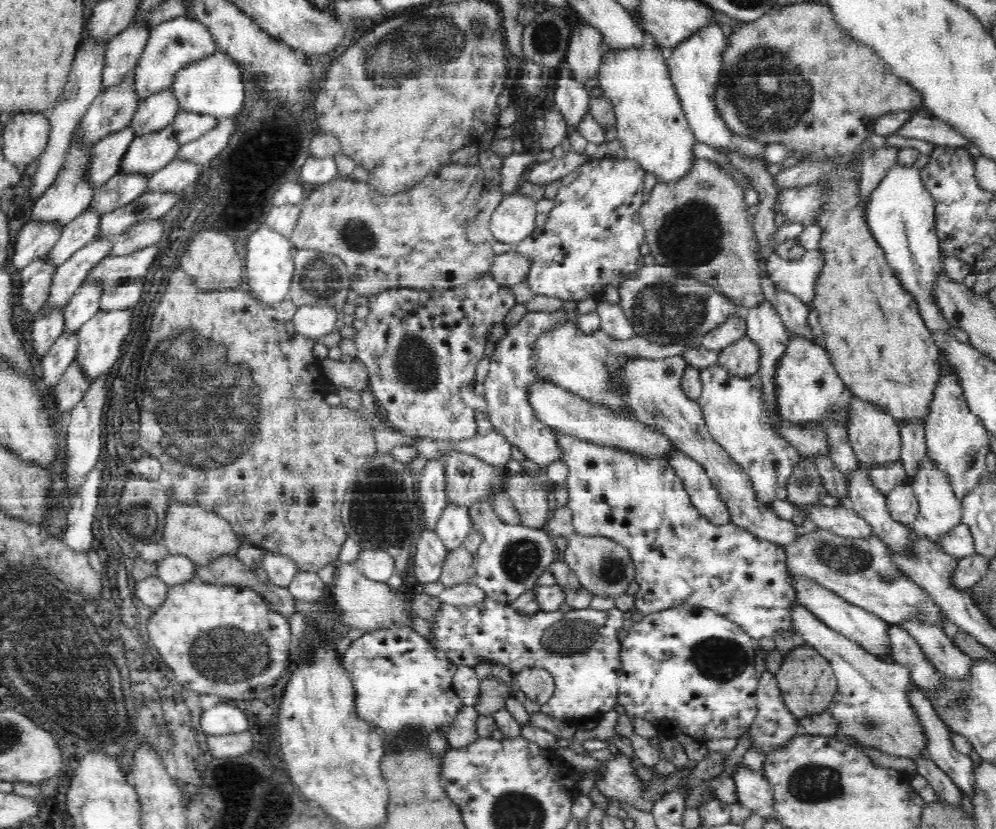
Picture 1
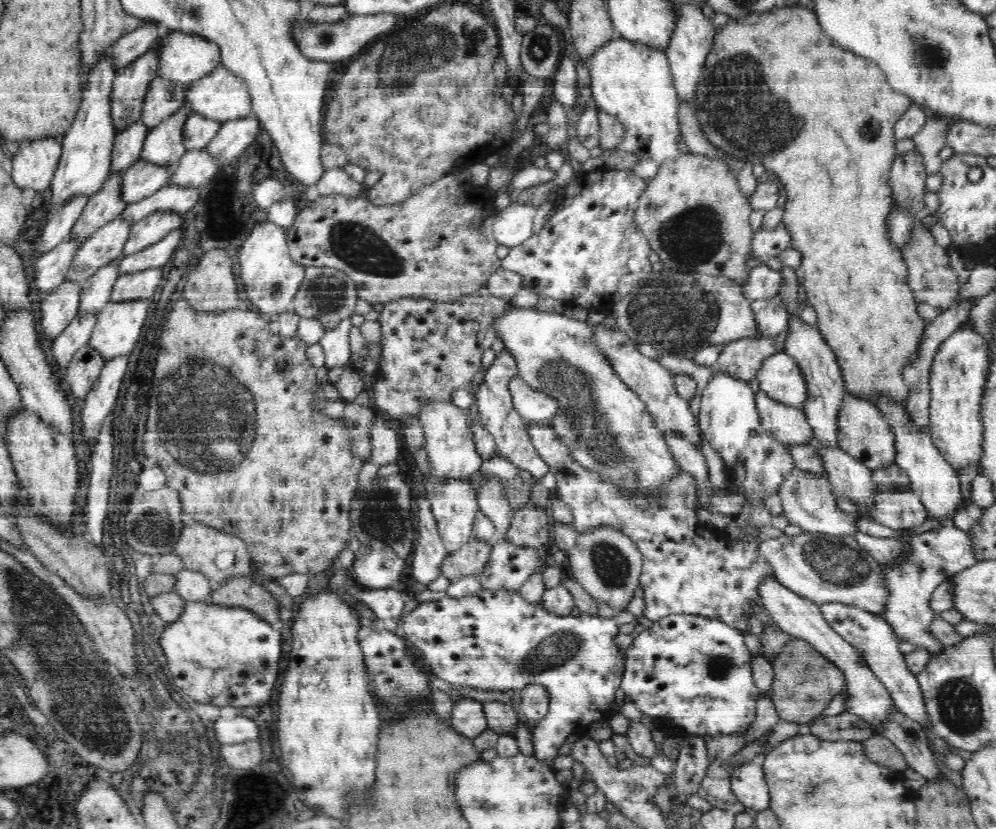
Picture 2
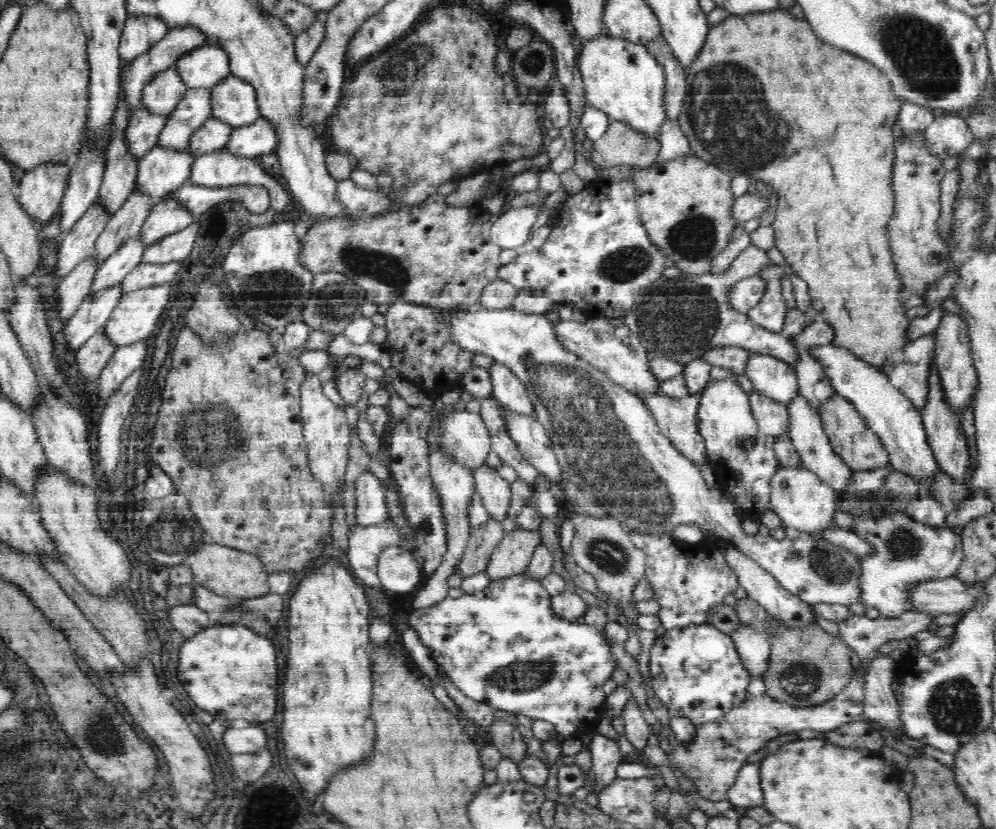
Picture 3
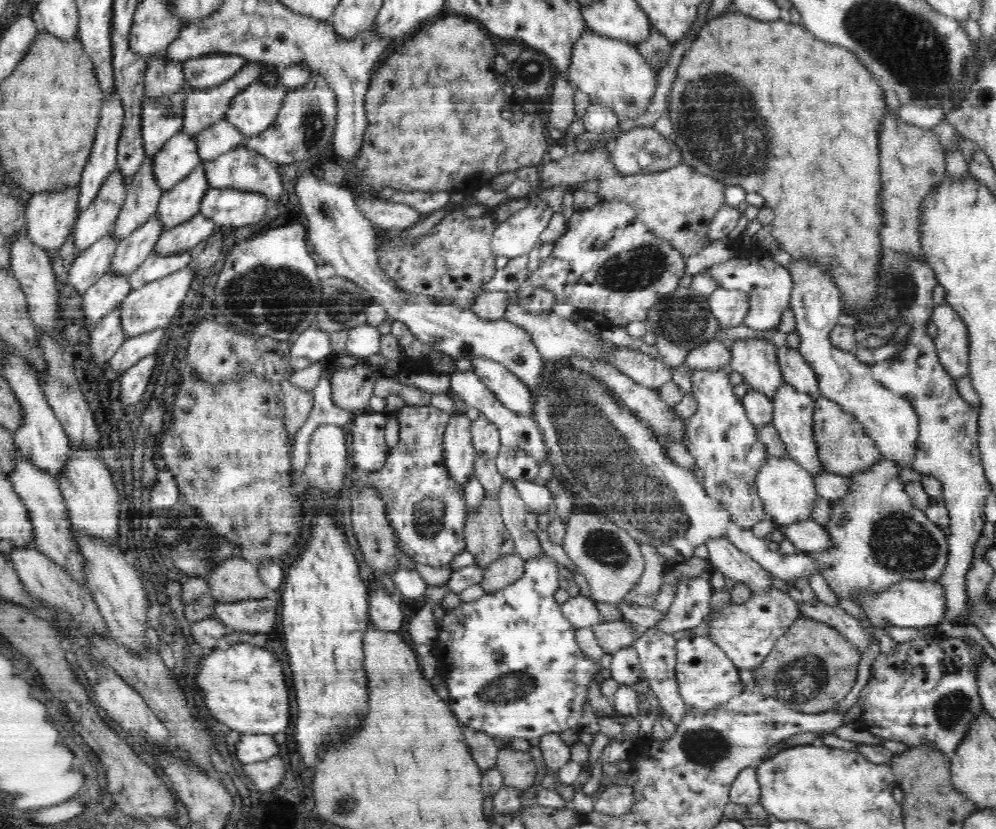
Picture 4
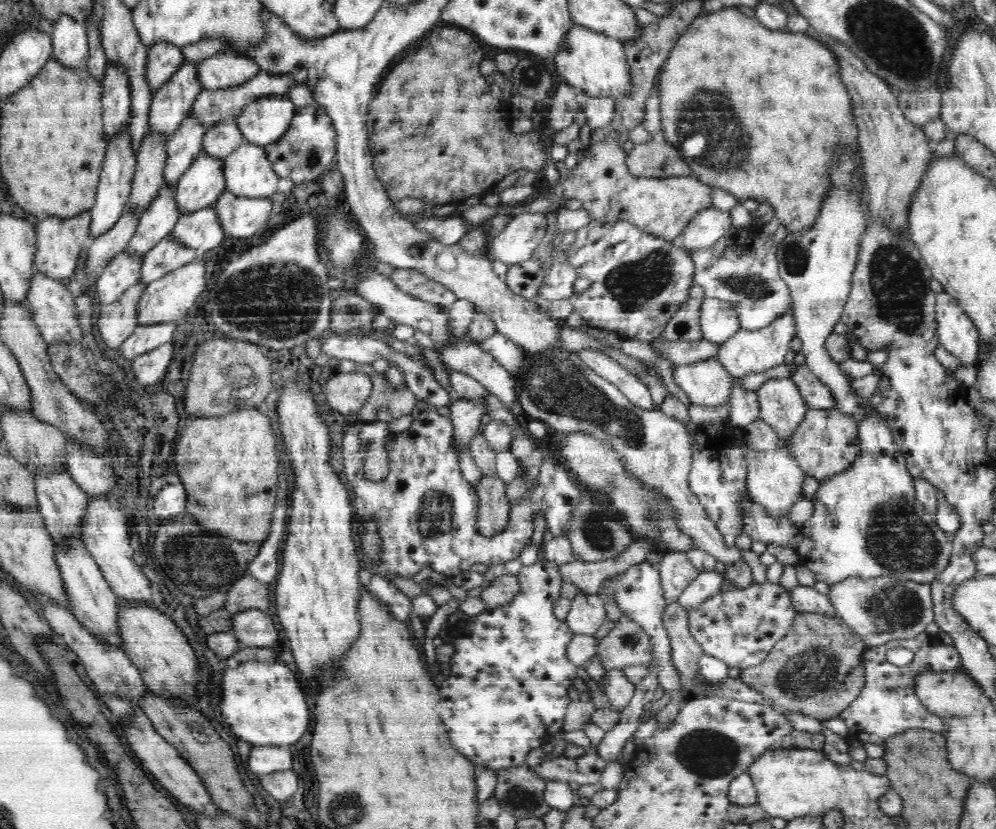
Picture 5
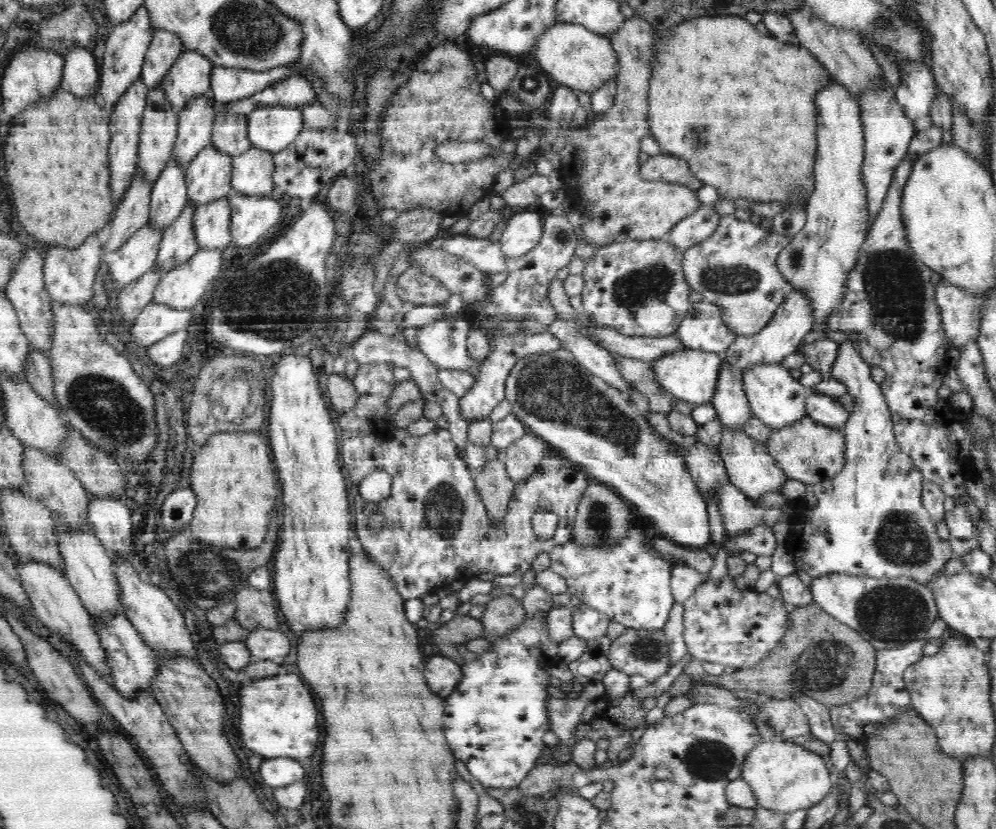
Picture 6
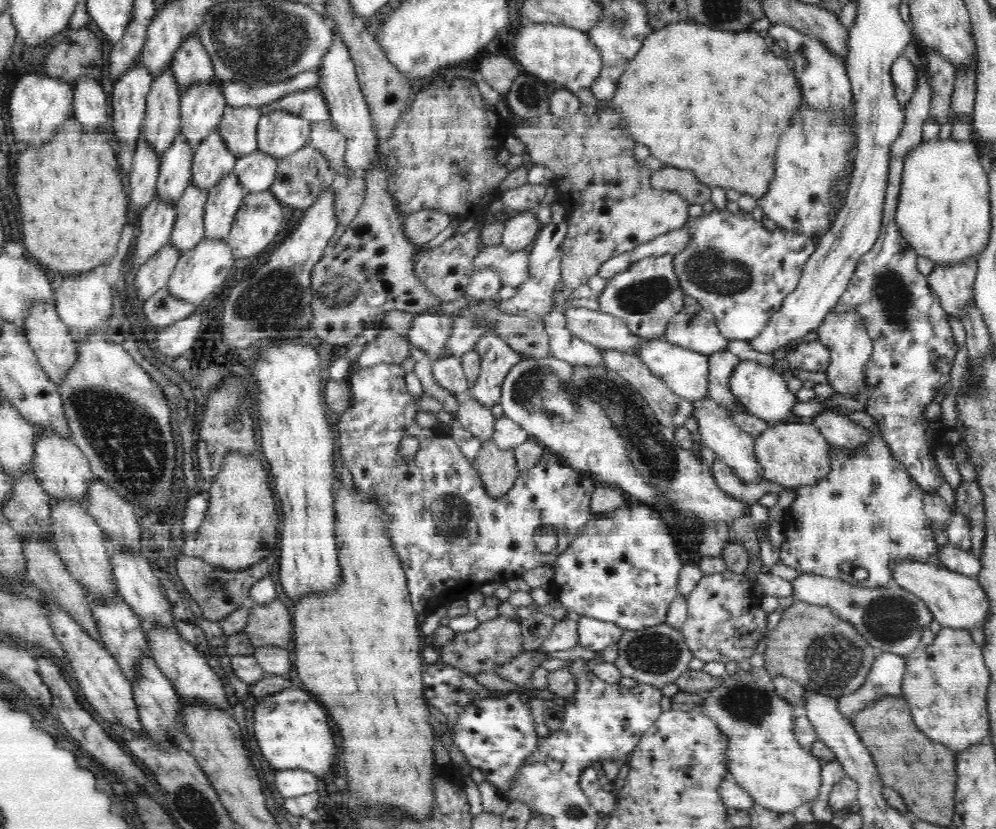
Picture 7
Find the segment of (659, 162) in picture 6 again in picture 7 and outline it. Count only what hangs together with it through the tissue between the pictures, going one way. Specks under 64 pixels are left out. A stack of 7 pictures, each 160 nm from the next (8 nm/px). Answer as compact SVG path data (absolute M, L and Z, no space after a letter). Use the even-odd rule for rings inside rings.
M663 167L652 173L651 186L655 190L677 192L689 205L704 205L711 200L711 188L701 184L691 171Z

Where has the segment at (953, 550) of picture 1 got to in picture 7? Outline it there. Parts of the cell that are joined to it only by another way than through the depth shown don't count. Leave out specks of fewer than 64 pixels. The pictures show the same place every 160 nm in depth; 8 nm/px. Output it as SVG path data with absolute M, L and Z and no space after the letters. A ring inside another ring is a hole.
M832 313L816 328L819 340L830 350L831 361L827 380L836 393L845 394L858 402L867 402L867 395L860 393L860 386L866 385L864 368L873 351L872 339L864 326L864 317L857 313ZM878 421L875 422L876 426L874 428L868 429L867 434L871 437L871 442L869 448L866 451L863 451L860 455L848 455L846 451L842 451L841 448L833 447L830 452L830 465L828 476L825 476L824 480L820 480L818 484L813 485L802 485L794 488L794 497L795 499L790 505L790 530L784 532L785 541L781 544L781 561L786 564L786 566L791 566L795 568L798 573L812 573L820 576L825 576L832 579L840 579L845 583L850 583L852 586L858 587L868 587L874 588L875 586L884 587L886 584L890 583L891 572L889 568L896 562L898 559L907 558L908 560L916 560L926 564L932 564L936 566L941 566L940 559L938 559L938 548L939 545L934 539L935 528L930 519L926 516L924 512L923 505L923 494L924 491L922 487L916 483L916 480L912 478L907 470L907 467L900 463L900 461L893 458L891 454L891 449L884 443L882 435L880 435L880 426L878 426ZM842 562L850 562L853 569L864 568L868 571L868 577L865 580L858 581L852 573L846 573L840 566Z

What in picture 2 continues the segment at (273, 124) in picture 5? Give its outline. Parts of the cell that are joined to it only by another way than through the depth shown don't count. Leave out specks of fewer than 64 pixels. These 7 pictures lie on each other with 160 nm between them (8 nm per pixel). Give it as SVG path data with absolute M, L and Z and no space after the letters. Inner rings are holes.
M220 64L210 75L203 76L198 82L186 84L184 104L189 104L194 114L200 114L223 123L248 117L250 99L247 82Z

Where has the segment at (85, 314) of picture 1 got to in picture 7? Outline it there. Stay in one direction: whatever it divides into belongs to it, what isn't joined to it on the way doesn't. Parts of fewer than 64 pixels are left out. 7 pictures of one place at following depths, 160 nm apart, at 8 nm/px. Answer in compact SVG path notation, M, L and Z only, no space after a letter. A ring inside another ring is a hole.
M180 133L172 146L162 154L155 193L160 201L176 206L181 200L185 189L192 184L194 153L194 147L187 144Z

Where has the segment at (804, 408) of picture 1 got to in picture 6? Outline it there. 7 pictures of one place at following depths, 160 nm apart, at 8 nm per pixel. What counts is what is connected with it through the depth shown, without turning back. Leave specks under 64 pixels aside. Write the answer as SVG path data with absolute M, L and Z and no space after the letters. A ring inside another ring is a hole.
M796 288L785 297L785 302L762 330L748 336L737 335L731 346L723 353L725 362L742 372L756 364L781 363L786 356L800 349L802 338L816 327L814 323L815 304L802 289Z

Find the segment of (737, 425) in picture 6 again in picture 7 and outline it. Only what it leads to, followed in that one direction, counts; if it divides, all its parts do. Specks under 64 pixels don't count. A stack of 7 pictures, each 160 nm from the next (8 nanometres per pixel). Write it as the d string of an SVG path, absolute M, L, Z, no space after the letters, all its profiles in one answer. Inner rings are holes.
M728 350L708 355L708 397L726 408L732 417L736 400L730 391L730 376L741 361Z

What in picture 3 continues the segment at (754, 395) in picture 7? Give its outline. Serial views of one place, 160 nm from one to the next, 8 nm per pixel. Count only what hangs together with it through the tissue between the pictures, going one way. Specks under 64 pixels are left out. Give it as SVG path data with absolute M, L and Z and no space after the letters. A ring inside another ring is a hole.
M800 394L794 396L787 407L788 415L790 415L790 420L788 420L790 432L788 432L787 436L792 441L793 447L796 448L797 455L800 456L801 466L817 474L820 480L823 480L835 490L836 494L840 492L843 494L843 491L850 486L853 470L845 466L844 462L841 462L834 455L833 449L829 445L828 437L822 428L819 411L812 407L807 397Z

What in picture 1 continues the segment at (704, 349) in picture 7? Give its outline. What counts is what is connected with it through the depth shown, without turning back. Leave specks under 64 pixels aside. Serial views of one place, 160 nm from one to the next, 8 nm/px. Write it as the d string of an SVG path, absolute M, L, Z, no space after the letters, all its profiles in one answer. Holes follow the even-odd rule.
M810 250L798 261L780 258L776 253L767 253L765 274L776 290L796 295L806 305L812 304L813 288L821 269L818 250Z

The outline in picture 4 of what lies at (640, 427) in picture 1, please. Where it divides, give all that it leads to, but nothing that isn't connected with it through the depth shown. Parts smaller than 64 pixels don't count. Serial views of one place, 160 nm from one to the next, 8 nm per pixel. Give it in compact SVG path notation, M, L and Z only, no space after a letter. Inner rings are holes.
M472 358L471 370L504 406L521 415L531 415L531 390L502 363L489 358Z

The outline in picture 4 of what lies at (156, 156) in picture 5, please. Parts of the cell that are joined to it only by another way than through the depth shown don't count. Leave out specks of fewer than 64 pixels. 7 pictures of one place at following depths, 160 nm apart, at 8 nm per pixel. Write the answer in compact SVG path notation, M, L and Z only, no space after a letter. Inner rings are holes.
M146 155L141 168L128 182L126 202L113 224L112 237L124 240L146 220L152 219L158 212L157 206L163 193L155 178L154 157Z

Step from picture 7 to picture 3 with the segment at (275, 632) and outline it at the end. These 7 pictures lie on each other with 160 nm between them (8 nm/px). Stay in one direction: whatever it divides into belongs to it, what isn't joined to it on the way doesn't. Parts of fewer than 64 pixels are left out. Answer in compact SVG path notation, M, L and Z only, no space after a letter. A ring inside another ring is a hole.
M204 542L195 551L188 553L183 562L192 570L193 583L206 587L217 595L252 599L270 593L269 574L264 570L260 559L248 552Z

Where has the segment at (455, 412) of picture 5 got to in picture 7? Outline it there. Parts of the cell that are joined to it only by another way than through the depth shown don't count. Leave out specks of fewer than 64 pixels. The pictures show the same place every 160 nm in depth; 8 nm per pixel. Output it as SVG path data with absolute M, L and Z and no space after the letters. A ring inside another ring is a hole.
M494 333L484 334L474 346L474 352L482 359L482 372L469 391L480 404L492 408L500 402L501 384L508 371L523 358L520 353L510 349L510 345Z

